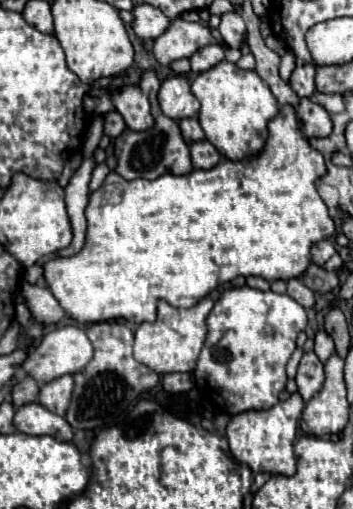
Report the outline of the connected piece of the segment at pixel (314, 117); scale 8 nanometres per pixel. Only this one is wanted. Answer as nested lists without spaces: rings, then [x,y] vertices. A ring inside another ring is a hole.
[[[302,99],[298,109],[298,123],[300,123],[300,131],[304,133],[304,137],[328,137],[332,131],[332,121],[330,115],[324,107],[320,107],[318,103],[310,101],[310,99]]]

